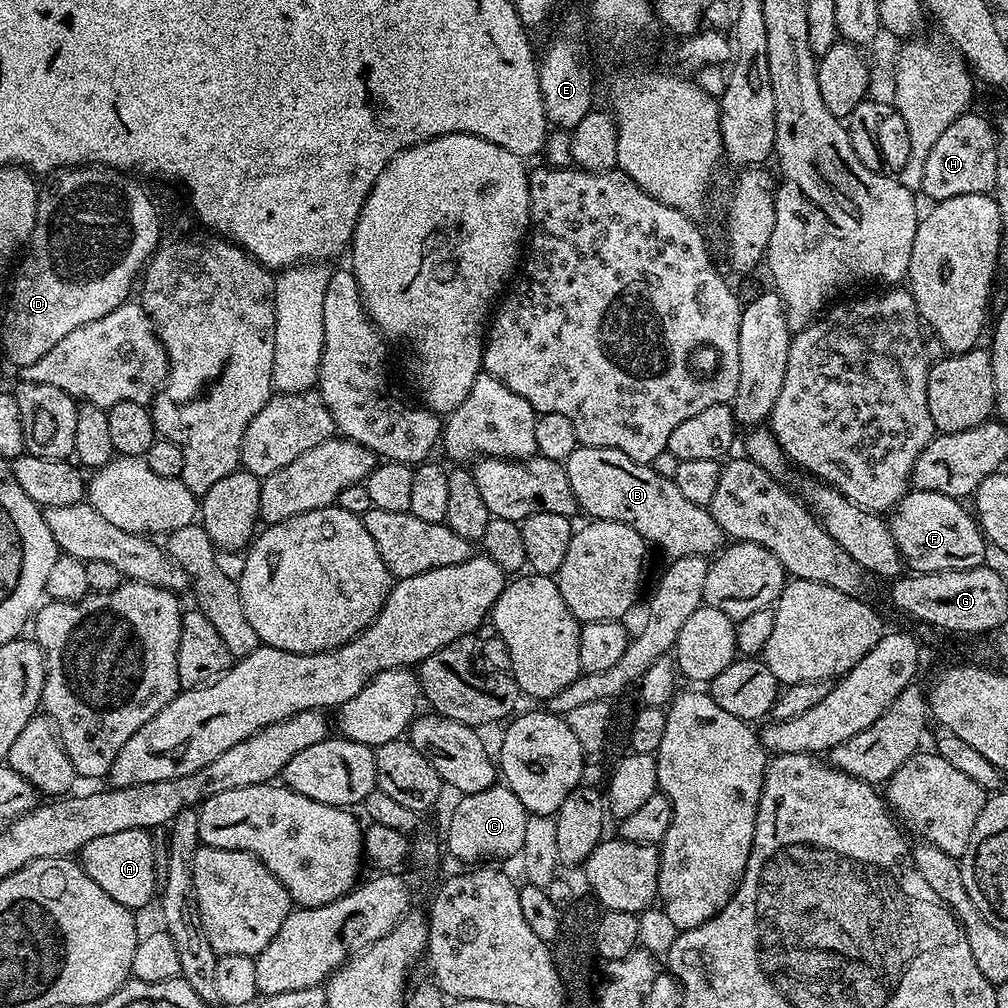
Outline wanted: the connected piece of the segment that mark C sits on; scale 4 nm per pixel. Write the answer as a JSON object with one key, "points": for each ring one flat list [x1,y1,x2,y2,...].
{"points":[[495,784,478,794,462,797,452,810,448,822,448,832,444,844,449,852,458,860,477,863,480,858,517,857,526,835,526,812,518,796,504,784]]}

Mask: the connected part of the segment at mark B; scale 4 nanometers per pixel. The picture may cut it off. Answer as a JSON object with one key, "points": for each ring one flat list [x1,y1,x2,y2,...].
{"points":[[578,446,574,454,563,461,563,466,581,513,589,512,589,517,597,520,622,522,638,530,649,545,657,544,668,558,708,558,725,543,724,531,705,505,689,502,674,481,662,478,651,464,639,464,634,458,626,458,622,450]]}

